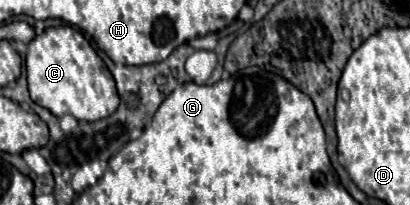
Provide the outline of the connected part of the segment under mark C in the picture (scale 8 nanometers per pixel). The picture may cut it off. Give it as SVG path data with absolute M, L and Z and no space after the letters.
M50 27L34 37L26 51L26 71L32 101L56 117L74 115L78 121L100 121L118 109L120 97L112 73L76 27Z

